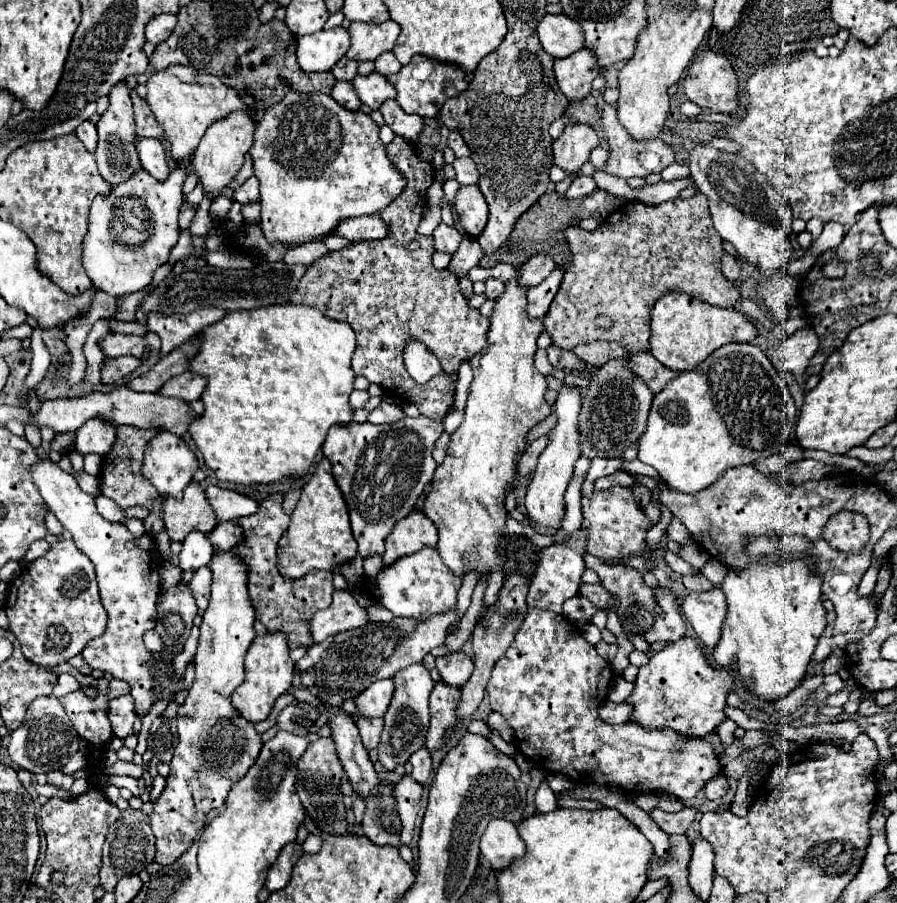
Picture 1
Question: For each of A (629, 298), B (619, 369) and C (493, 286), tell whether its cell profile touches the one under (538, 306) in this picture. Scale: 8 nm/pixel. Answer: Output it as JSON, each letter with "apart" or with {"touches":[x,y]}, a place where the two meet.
{"A":{"touches":[556,293]},"B":"apart","C":"apart"}

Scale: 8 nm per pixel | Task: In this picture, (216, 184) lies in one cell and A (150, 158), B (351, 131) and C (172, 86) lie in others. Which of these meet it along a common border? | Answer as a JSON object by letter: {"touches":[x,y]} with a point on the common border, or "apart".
{"A":"apart","B":{"touches":[254,133]},"C":{"touches":[215,121]}}

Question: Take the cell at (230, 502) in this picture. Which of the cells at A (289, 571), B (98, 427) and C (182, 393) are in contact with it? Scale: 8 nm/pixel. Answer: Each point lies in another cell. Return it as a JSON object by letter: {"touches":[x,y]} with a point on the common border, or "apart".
{"A":"apart","B":"apart","C":"apart"}

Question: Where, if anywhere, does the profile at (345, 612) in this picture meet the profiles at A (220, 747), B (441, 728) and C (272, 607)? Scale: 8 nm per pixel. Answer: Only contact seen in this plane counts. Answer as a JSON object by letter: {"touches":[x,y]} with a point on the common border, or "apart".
{"A":"apart","B":"apart","C":{"touches":[315,613]}}

